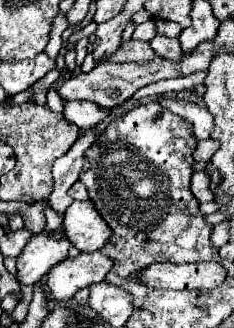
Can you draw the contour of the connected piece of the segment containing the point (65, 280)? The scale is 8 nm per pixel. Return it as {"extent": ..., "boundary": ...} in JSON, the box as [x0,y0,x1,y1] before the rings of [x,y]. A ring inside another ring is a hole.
{"extent":[46,253,112,301],"boundary":[[[80,253],[78,257],[68,257],[54,265],[46,275],[46,285],[54,301],[68,301],[76,291],[104,281],[112,269],[112,259],[102,253]]]}

